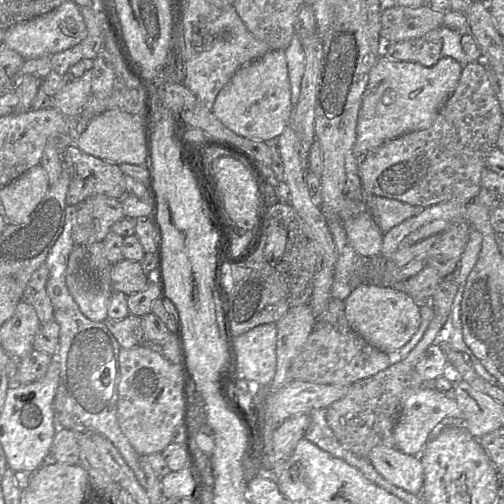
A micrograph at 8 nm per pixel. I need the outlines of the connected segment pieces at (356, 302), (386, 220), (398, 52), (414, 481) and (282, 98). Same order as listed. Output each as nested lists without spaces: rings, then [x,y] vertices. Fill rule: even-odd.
[[[369,283],[359,284],[352,290],[345,300],[345,317],[354,332],[387,354],[409,342],[421,323],[420,304],[411,296]]]
[[[374,194],[369,195],[366,199],[366,209],[373,216],[383,233],[388,232],[424,208]]]
[[[439,28],[418,38],[384,44],[383,54],[398,61],[415,62],[430,67],[442,57],[442,39]]]
[[[379,445],[374,447],[368,460],[390,483],[421,496],[424,485],[424,469],[421,459],[397,448]]]
[[[270,50],[235,72],[218,93],[212,112],[235,134],[266,142],[278,138],[284,132],[292,107],[285,53],[283,50]]]

